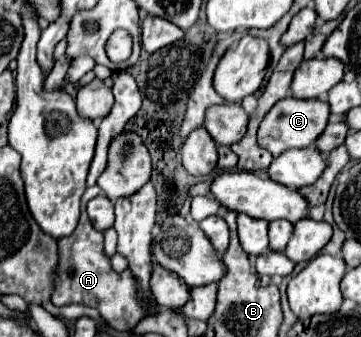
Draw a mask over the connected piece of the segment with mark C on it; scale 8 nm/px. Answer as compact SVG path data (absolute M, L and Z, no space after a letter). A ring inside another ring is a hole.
M283 98L271 112L261 120L259 132L257 132L257 142L269 150L275 156L283 154L285 150L291 148L307 148L311 146L327 128L327 118L329 118L329 104L325 100L313 98L313 100L299 100L299 98Z

